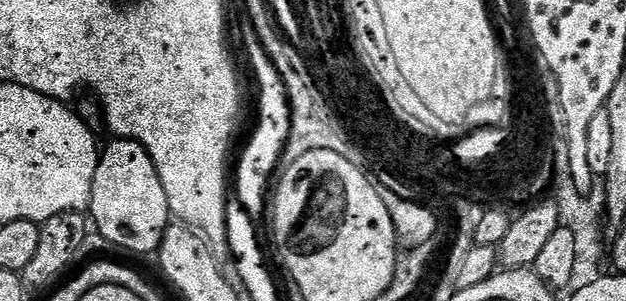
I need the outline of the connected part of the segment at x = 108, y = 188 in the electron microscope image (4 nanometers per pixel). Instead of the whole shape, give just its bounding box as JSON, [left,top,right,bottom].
[89,138,172,255]

